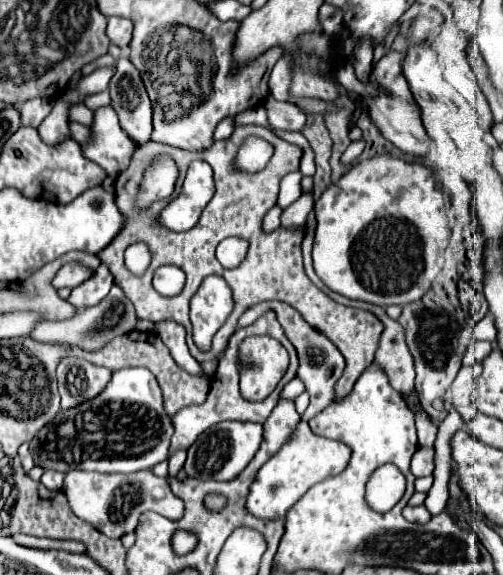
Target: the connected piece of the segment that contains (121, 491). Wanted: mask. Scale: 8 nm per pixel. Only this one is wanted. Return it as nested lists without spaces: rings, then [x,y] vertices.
[[[136,471],[132,475],[118,475],[118,473],[66,473],[64,487],[70,501],[70,509],[82,517],[84,521],[90,521],[98,531],[102,531],[108,537],[120,539],[122,535],[128,535],[136,529],[138,517],[144,511],[156,511],[168,519],[180,519],[184,511],[184,503],[172,495],[166,479],[160,479],[152,475],[152,471]]]

